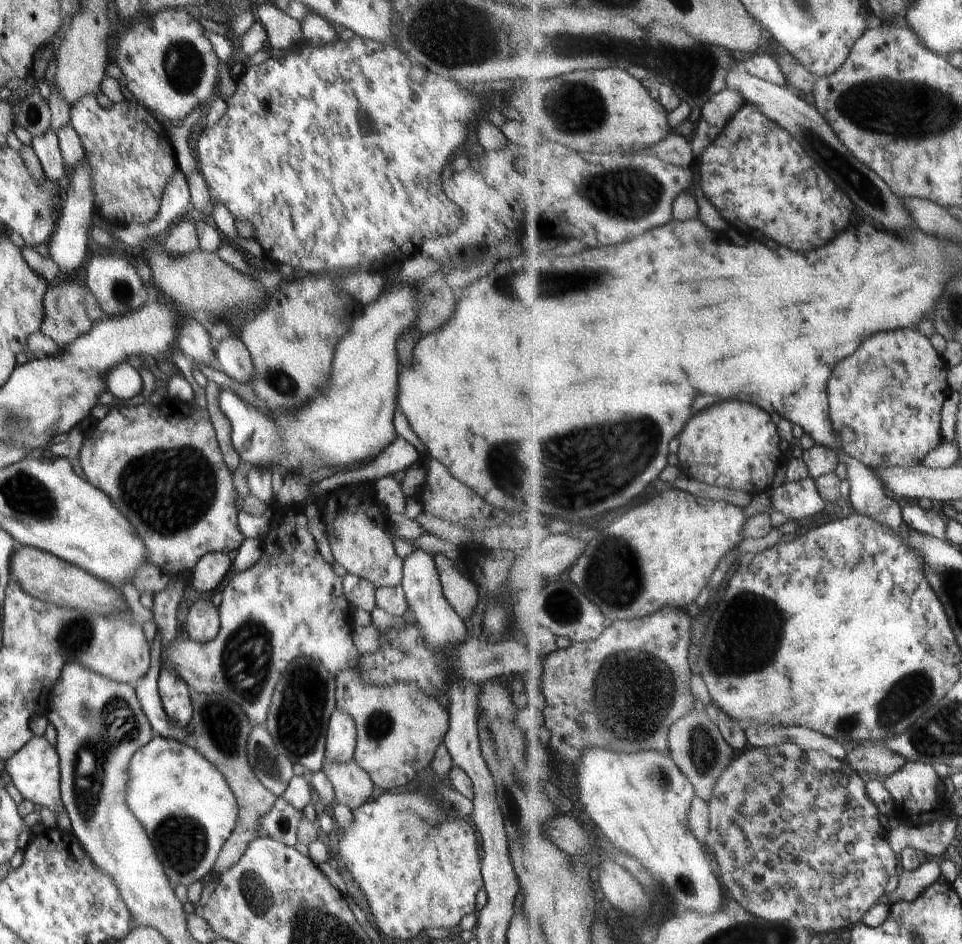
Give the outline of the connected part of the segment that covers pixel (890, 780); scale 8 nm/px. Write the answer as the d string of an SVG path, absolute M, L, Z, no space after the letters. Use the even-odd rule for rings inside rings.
M907 761L902 770L887 778L885 785L900 806L938 806L941 780L933 764Z

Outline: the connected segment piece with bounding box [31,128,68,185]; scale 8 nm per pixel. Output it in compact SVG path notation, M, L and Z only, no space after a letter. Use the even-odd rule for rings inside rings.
M49 128L43 135L32 139L31 147L40 159L46 179L63 185L68 174L57 134Z

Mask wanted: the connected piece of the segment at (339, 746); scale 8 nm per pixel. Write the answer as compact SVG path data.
M334 709L327 728L326 758L331 761L349 761L353 758L357 741L354 719L342 709Z

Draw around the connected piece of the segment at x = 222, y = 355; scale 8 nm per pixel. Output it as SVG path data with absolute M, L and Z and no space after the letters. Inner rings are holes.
M236 336L225 338L215 347L219 370L240 384L250 383L255 366L244 343Z

